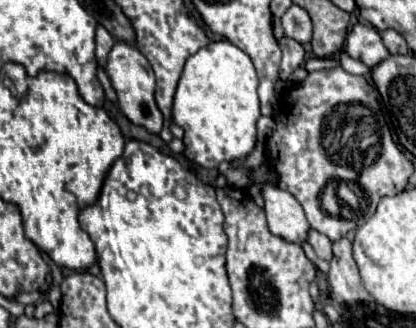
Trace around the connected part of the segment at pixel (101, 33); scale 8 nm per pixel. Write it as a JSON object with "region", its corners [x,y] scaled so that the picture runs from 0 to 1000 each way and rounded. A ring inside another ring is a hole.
{"region":[[[233,79],[228,128],[233,128],[233,189],[238,189],[243,201],[252,201],[252,189],[257,189],[257,165],[262,165],[267,140],[276,134],[276,122],[267,116],[267,104],[262,104],[248,79]]]}

